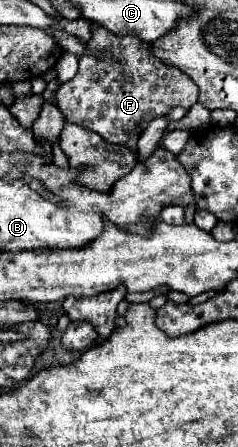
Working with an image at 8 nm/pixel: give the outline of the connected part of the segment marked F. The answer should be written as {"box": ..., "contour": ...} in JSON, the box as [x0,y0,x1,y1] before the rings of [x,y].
{"box":[55,25,199,153],"contour":[[[95,25],[91,31],[91,47],[107,47],[107,51],[119,59],[119,65],[109,63],[109,59],[103,63],[103,59],[91,59],[89,55],[79,57],[77,75],[63,83],[55,93],[57,107],[67,121],[99,133],[107,143],[125,145],[137,153],[137,141],[147,125],[173,107],[193,107],[197,103],[199,89],[179,69],[155,59],[147,43],[135,37],[119,39]]]}

